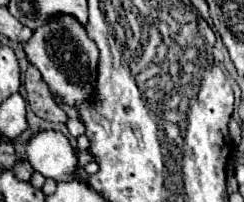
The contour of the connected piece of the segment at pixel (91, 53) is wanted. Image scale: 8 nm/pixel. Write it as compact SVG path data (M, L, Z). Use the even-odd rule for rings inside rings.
M59 16L59 20L51 20L51 24L33 32L33 38L25 44L25 54L27 60L39 68L51 92L63 96L69 106L81 104L87 96L91 96L91 80L95 80L99 52L95 42L87 38L85 28L77 20L71 20L71 16Z

